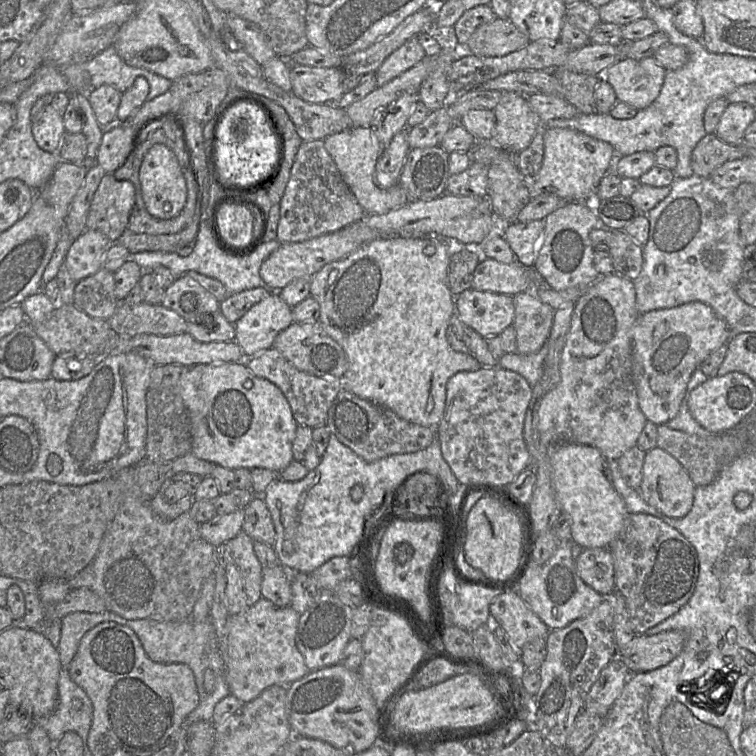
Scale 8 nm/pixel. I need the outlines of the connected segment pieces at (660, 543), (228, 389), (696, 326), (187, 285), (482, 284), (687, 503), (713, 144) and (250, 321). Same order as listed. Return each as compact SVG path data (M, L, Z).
M628 514L616 538L608 547L614 566L615 588L623 596L633 630L644 634L684 606L692 596L699 576L699 560L695 548L675 528L648 514Z
M244 360L187 367L181 375L179 390L191 422L190 453L199 459L232 471L238 468L266 468L277 474L294 460L292 445L298 423L293 416L291 406L278 386L256 376Z
M699 301L640 314L632 329L633 382L646 419L658 426L675 418L693 372L731 337L726 322Z
M187 274L177 278L171 286L165 289L164 298L162 300L164 307L175 311L187 322L196 324L201 323L201 319L204 315L213 315L216 312L220 312L220 304L214 295Z
M482 257L476 266L471 288L515 296L529 290L529 267L517 261L506 264L492 258Z
M657 446L646 452L639 493L649 505L667 517L683 518L692 508L695 488L687 471L669 453Z
M714 134L703 137L691 155L693 174L710 178L712 172L727 161L746 156L741 146L729 145L719 140Z
M271 292L253 305L235 324L235 341L244 353L244 359L273 347L277 335L294 322L293 308L284 302L278 292Z

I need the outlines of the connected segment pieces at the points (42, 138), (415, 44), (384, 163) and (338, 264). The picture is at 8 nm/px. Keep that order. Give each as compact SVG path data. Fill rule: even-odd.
M51 103L45 105L35 116L32 134L44 151L57 153L65 133L62 114Z
M417 36L406 40L393 51L378 68L376 73L377 87L381 87L412 68L426 57L425 51Z
M407 130L397 133L381 152L377 161L374 180L378 187L387 189L399 184L399 178L410 146Z
M437 236L379 238L363 245L347 258L325 265L311 278L310 295L320 305L319 322L326 333L343 348L347 355L348 368L342 377L343 386L355 395L389 408L401 418L425 427L436 428L442 419L448 379L457 372L472 372L483 367L474 357L453 350L447 340L449 321L455 314L455 296L451 293L448 284L448 267L454 248L454 243Z

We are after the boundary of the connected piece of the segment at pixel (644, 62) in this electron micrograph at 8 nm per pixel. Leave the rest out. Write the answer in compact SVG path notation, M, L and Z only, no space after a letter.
M652 56L641 60L622 58L605 71L603 78L613 87L618 101L642 110L658 97L665 74L666 70Z

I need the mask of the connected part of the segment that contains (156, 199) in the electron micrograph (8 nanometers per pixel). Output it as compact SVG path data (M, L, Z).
M163 144L153 145L145 154L139 179L147 211L153 217L167 220L179 215L187 199L187 185L178 160L171 149Z

